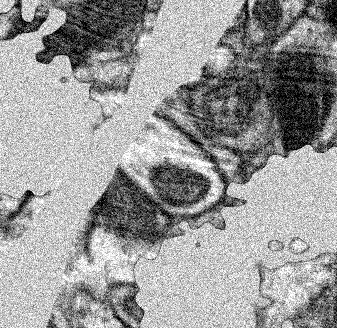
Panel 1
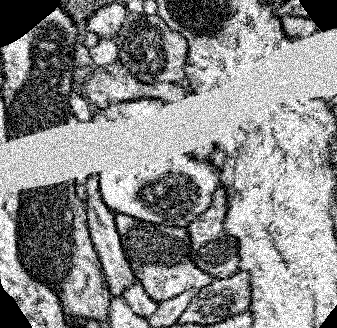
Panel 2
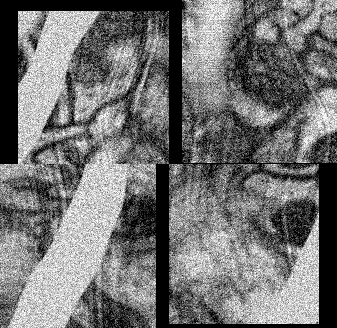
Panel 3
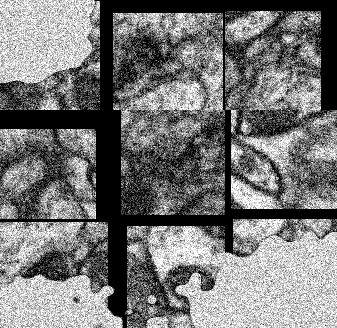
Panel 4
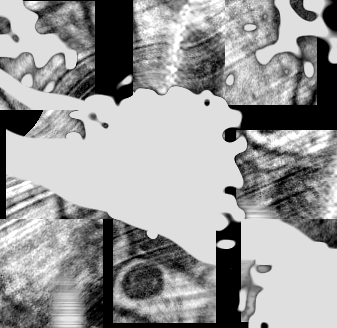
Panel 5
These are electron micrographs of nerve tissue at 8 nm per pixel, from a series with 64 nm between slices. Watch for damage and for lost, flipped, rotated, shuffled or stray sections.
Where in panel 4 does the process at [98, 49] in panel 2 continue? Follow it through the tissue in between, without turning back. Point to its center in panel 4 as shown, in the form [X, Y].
[263, 229]

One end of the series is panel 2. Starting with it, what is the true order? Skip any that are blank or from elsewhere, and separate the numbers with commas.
2, 1, 5, 3, 4

